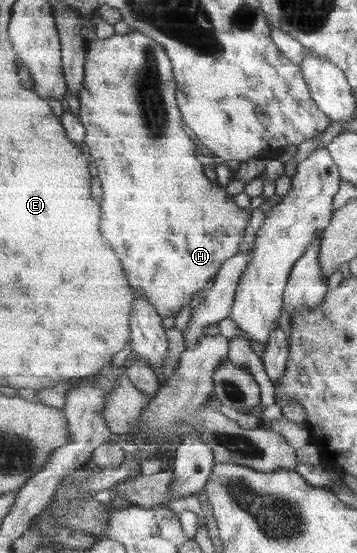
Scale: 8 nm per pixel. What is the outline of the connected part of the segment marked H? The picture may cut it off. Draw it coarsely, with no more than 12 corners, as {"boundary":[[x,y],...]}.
{"boundary":[[89,45],[102,235],[176,318],[250,210],[204,173],[165,47]]}

